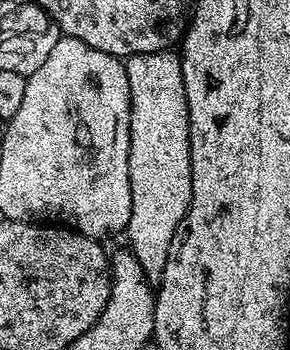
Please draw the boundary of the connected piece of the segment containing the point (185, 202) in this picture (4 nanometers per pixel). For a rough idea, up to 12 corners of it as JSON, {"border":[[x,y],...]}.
{"border":[[175,52],[127,58],[127,244],[166,271],[192,198]]}

